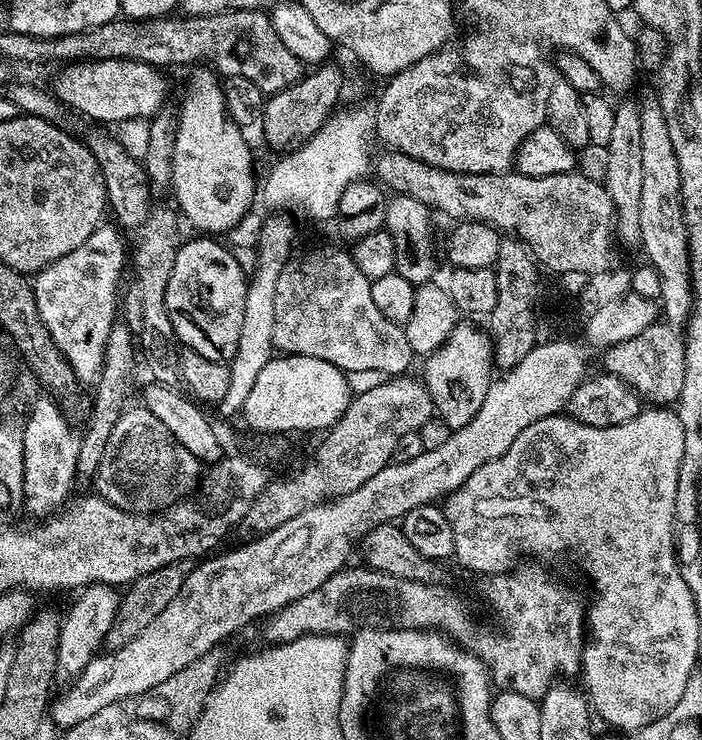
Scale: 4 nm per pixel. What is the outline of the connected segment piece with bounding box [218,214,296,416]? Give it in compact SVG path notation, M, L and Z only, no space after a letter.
M272 214L263 221L261 226L260 240L257 241L254 247L257 254L256 267L251 269L248 289L246 290L246 310L242 314L242 334L238 334L238 350L234 350L234 358L230 362L232 369L230 386L226 389L226 398L220 401L218 405L218 411L224 416L230 416L234 412L239 413L243 409L246 397L249 396L250 390L258 378L258 373L264 369L266 362L270 362L274 355L272 347L272 339L274 338L274 298L278 294L278 274L293 255L292 243L296 240L296 228L292 225L291 218L293 217L288 214Z

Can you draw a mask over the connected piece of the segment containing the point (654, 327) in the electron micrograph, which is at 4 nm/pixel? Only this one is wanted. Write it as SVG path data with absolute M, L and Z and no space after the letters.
M654 323L635 338L607 349L603 356L607 375L629 384L641 401L652 406L672 406L679 401L684 377L684 337L673 325Z

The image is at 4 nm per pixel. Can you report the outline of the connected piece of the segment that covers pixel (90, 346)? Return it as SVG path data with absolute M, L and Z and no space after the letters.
M96 228L78 250L70 250L70 254L58 258L58 262L35 273L32 280L38 314L42 314L42 322L46 322L50 338L54 338L54 346L58 346L84 386L91 385L100 375L107 335L118 320L120 271L126 268L126 240L112 228Z

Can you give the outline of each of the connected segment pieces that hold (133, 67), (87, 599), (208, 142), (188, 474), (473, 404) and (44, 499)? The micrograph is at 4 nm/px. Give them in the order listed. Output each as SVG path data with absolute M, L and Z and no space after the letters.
M85 60L83 62L72 62L67 65L68 70L64 71L59 76L56 82L56 88L54 87L54 95L61 104L65 104L69 110L73 113L81 112L84 116L89 116L92 120L97 120L97 125L108 126L104 124L112 124L112 126L118 126L124 120L148 120L152 118L157 112L165 107L166 102L164 99L168 96L168 80L163 71L159 68L155 68L153 64L147 64L146 62L138 62L137 60Z
M89 584L77 596L80 597L73 602L72 609L68 616L66 612L60 625L55 674L55 679L60 682L74 682L80 677L82 670L86 670L86 666L105 647L108 632L122 611L121 593L111 584Z
M208 66L193 67L191 72L184 101L180 104L180 110L178 109L170 188L176 191L175 207L183 219L185 216L194 227L201 228L204 231L201 233L204 234L228 234L244 215L253 211L252 199L255 201L258 196L258 178L256 180L256 172L252 169L253 145L242 138L242 130L226 110L221 77Z
M132 406L122 412L114 430L110 430L105 454L97 468L94 488L102 499L122 510L155 514L195 493L192 491L195 488L197 491L201 480L201 461L196 460L186 446L177 442L174 434L170 434L170 430L166 430L166 426L162 426L162 422L158 422L150 410Z
M457 323L450 338L423 364L422 379L428 387L435 415L443 418L446 426L453 430L466 426L466 422L478 414L494 379L492 339L487 331L483 327L475 328L472 324Z
M41 395L41 400L32 404L32 413L28 421L23 421L24 430L24 508L32 518L47 518L60 511L69 503L74 481L76 480L76 463L81 442L81 433L72 429L73 421L65 416L60 405L51 396Z

